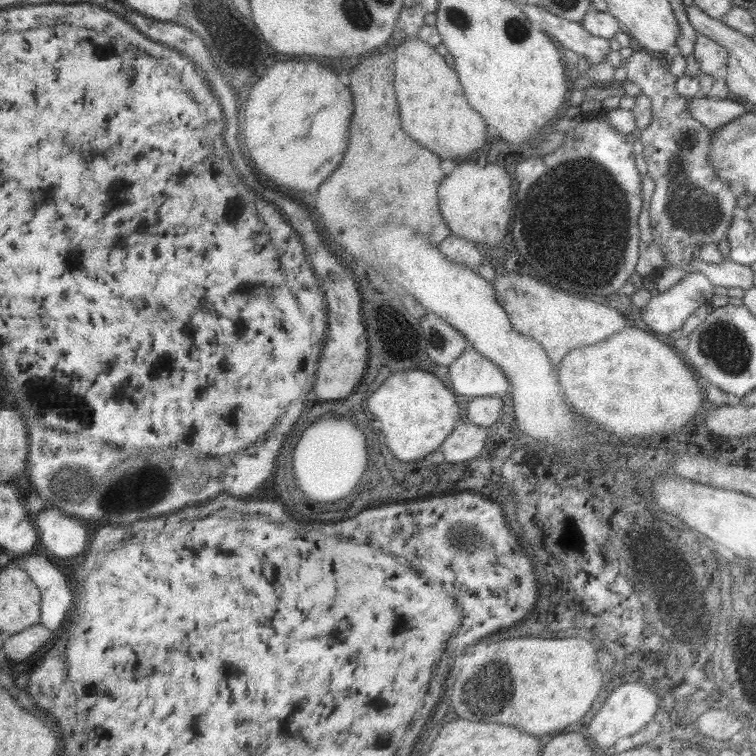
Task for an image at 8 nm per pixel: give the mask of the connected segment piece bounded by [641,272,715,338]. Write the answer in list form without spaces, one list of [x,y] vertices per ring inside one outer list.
[[[688,273],[680,282],[677,282],[668,290],[658,293],[656,296],[651,296],[648,304],[641,308],[642,322],[650,328],[653,334],[666,338],[669,333],[682,329],[688,317],[694,314],[694,310],[699,306],[711,305],[714,287],[710,279],[706,278],[704,274]]]

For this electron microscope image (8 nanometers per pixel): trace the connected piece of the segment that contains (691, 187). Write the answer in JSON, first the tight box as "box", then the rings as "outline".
{"box":[621,50,737,271],"outline":[[[646,50],[634,51],[621,66],[627,70],[626,82],[637,84],[651,104],[652,122],[636,137],[644,146],[647,175],[655,183],[649,207],[654,242],[665,252],[664,267],[682,267],[688,271],[696,245],[718,244],[726,239],[737,197],[716,175],[708,159],[712,131],[690,115],[690,99],[676,92],[677,78],[662,66],[660,56]]]}

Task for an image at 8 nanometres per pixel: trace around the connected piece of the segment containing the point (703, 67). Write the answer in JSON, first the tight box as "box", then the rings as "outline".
{"box":[693,33,727,76],"outline":[[[697,33],[693,53],[700,72],[704,75],[717,76],[723,74],[724,69],[727,68],[727,50],[707,36]]]}

